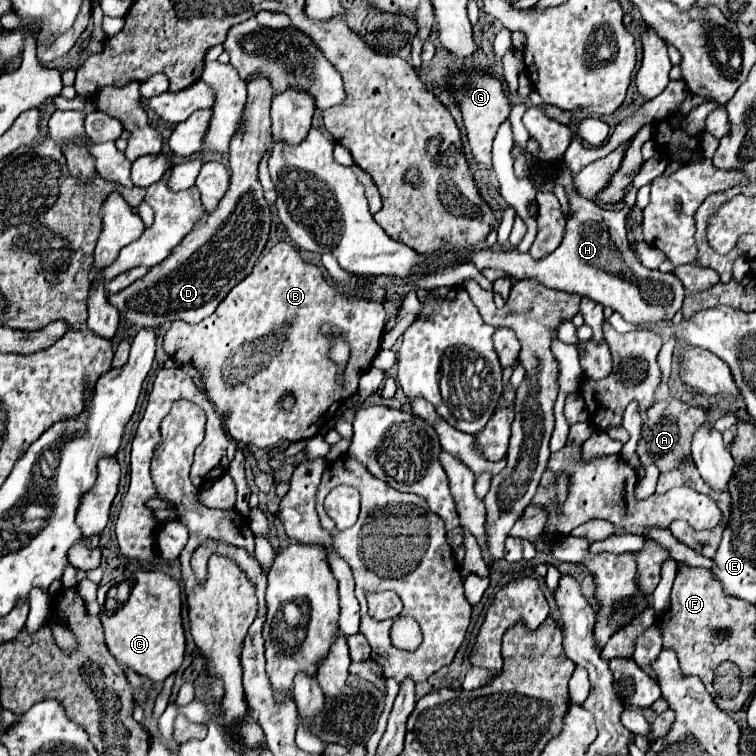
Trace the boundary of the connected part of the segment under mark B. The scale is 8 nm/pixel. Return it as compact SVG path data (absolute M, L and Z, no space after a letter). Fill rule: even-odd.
M278 243L254 265L252 273L226 295L226 299L210 317L196 325L184 321L172 323L164 337L164 349L174 361L182 365L202 367L206 371L204 391L216 405L218 413L228 413L226 425L236 441L244 445L266 447L274 445L280 439L288 439L292 443L302 439L306 441L318 435L318 431L330 421L330 417L336 415L344 399L356 391L360 375L370 369L370 363L380 349L384 323L386 313L382 303L360 295L348 297L348 293L334 289L326 283L322 271L316 265L306 263L292 245ZM322 323L340 327L350 343L352 355L346 365L346 387L340 387L336 383L336 365L326 357L328 341L318 331ZM286 395L294 397L294 405L290 409L284 409L280 405Z

